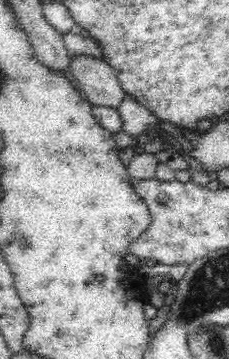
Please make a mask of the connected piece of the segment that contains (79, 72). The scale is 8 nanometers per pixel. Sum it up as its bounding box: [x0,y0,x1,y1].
[69,55,127,110]

